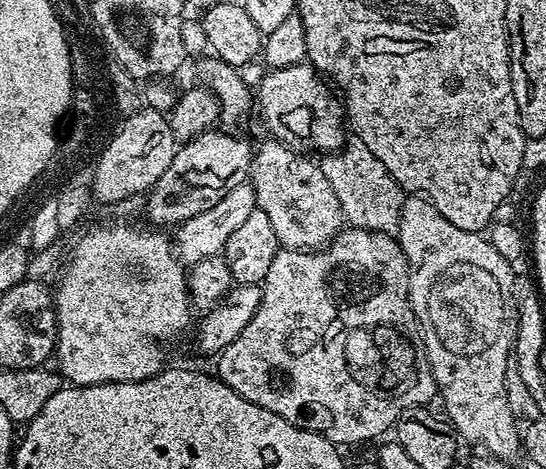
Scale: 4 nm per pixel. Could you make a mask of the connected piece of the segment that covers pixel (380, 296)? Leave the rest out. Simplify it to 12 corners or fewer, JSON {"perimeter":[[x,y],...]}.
{"perimeter":[[392,233],[281,248],[215,372],[337,447],[437,396]]}

